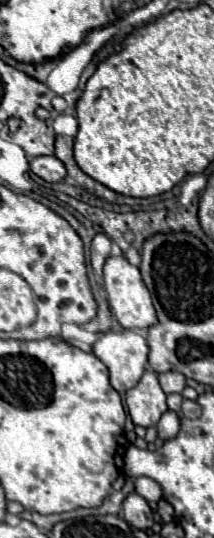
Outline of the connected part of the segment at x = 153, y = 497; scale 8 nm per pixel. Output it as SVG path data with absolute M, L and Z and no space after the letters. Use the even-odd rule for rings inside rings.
M139 476L133 480L133 486L135 486L135 494L145 498L147 502L159 502L161 500L161 486L151 478Z

